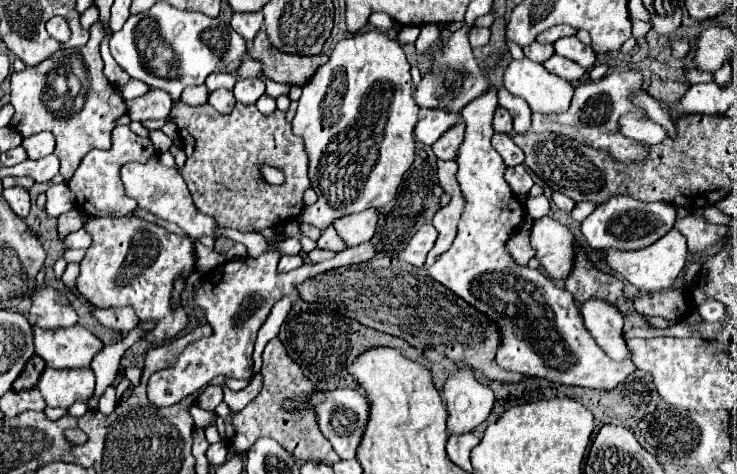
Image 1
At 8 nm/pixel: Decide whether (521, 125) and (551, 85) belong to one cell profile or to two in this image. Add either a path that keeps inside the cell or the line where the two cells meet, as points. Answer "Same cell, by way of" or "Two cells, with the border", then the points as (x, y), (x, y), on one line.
Two cells, with the border (504, 86), (510, 94), (525, 100), (533, 113)

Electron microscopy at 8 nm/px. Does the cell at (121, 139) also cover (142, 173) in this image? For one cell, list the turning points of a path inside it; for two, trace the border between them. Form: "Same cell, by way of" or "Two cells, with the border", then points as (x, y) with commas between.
Two cells, with the border (139, 209), (136, 200), (130, 198), (125, 193), (125, 188), (121, 181), (120, 168), (128, 162), (148, 163), (152, 156), (158, 155)

